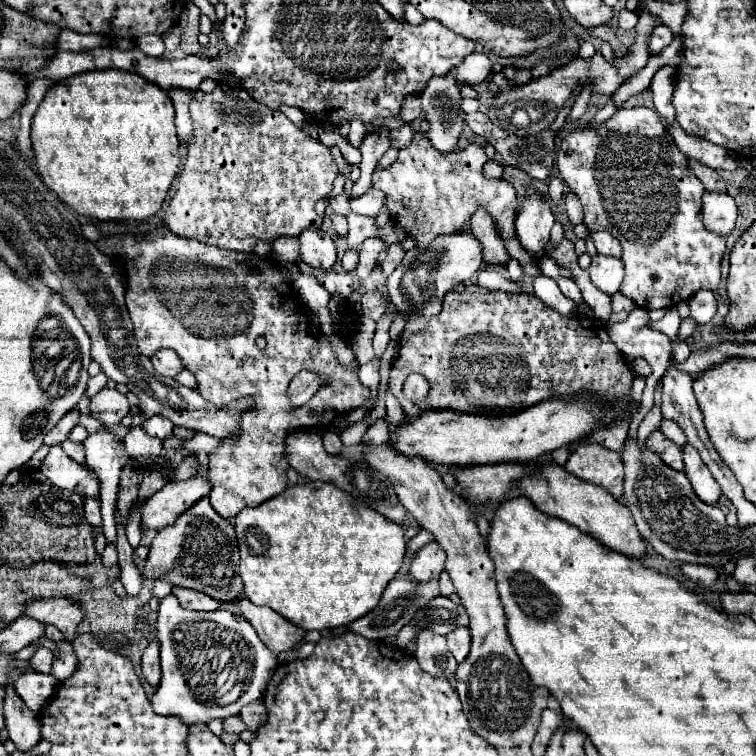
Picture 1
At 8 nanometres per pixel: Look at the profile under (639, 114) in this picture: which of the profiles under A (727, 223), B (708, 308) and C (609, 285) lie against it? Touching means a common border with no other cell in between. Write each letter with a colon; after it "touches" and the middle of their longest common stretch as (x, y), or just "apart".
A: touches (703, 221)
B: touches (700, 290)
C: touches (624, 273)

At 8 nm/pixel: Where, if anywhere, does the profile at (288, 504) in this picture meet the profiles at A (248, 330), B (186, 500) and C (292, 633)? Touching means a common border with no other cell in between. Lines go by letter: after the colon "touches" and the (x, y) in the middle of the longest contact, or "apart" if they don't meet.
A: touches (262, 502)
B: apart
C: touches (275, 612)

